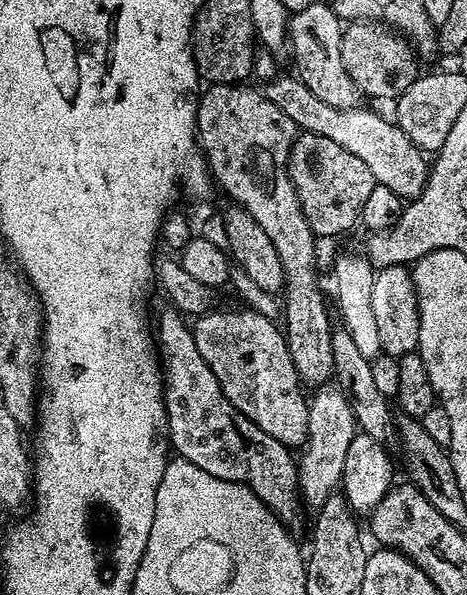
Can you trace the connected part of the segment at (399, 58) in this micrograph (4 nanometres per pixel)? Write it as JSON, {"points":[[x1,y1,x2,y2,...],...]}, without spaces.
{"points":[[359,20,344,27,341,62,364,97,394,101,413,86,421,72,420,61,414,47,395,28,376,20]]}

